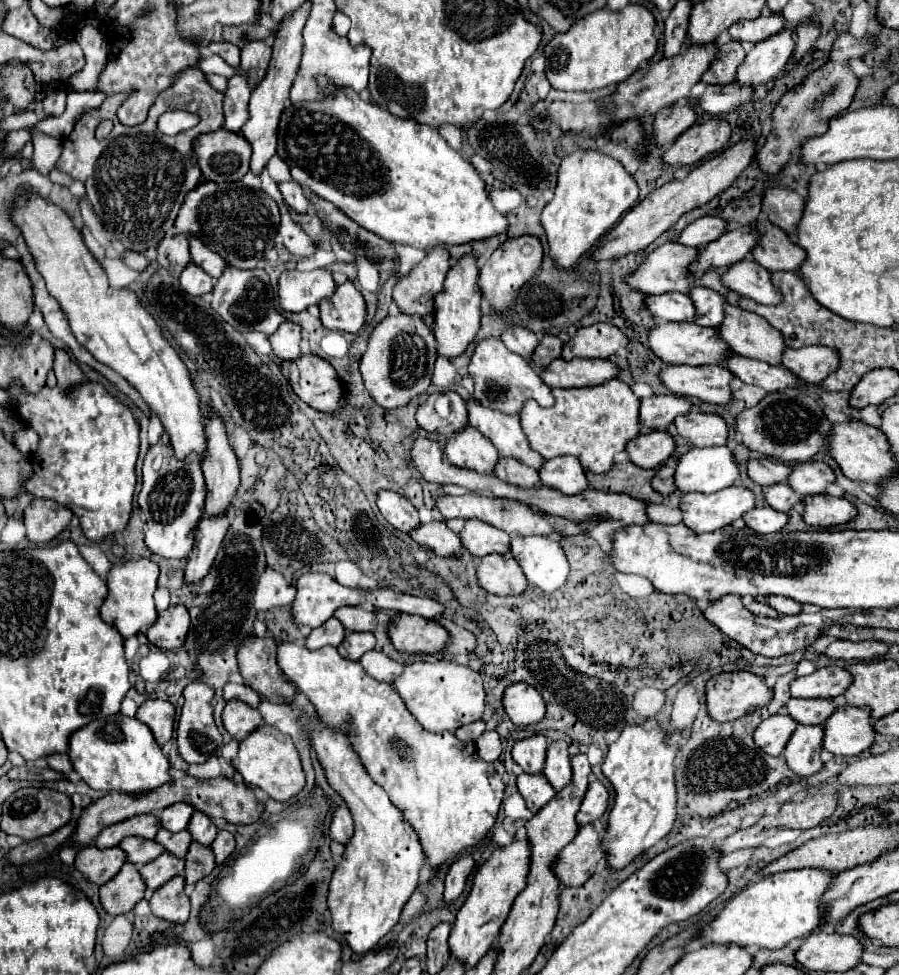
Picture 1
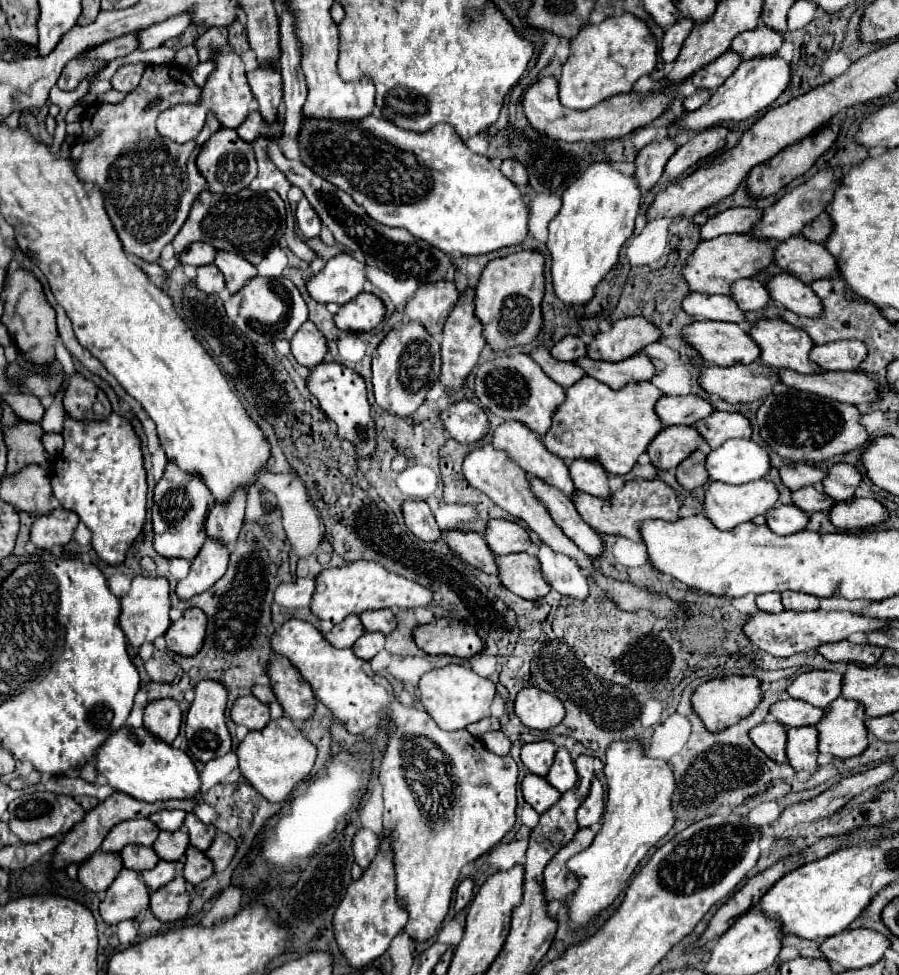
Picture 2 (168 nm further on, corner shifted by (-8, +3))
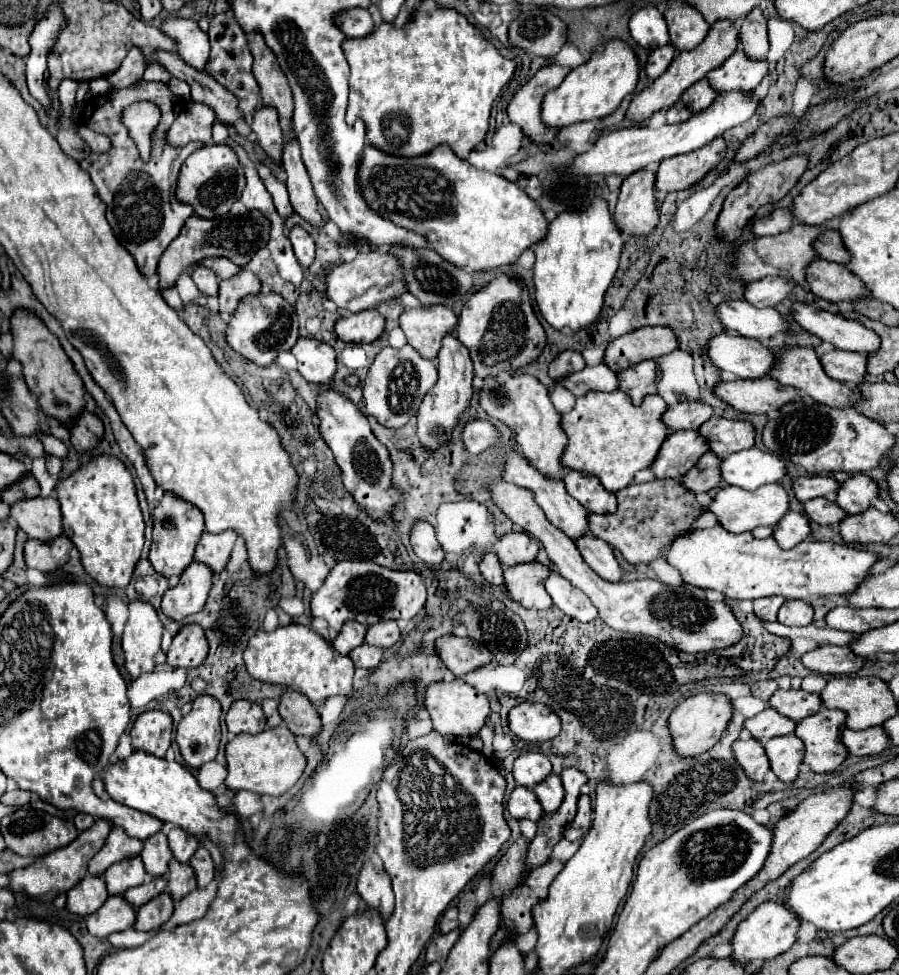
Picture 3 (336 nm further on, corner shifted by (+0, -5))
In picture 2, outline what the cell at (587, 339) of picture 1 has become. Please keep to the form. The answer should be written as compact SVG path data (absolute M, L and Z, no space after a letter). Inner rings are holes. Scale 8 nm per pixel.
M626 317L612 323L608 331L596 333L588 345L590 359L602 361L622 361L642 347L658 341L660 331L650 325L644 317Z

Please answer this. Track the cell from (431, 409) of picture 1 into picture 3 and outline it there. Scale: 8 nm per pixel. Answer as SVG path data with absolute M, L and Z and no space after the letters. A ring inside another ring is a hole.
M470 421L462 433L462 441L472 455L478 455L500 441L500 431L490 421Z

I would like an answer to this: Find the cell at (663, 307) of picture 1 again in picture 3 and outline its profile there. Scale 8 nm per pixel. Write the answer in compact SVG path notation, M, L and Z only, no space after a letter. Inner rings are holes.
M724 301L718 307L718 317L730 333L754 337L760 341L772 339L776 333L788 333L790 325L774 307L758 309L748 301Z

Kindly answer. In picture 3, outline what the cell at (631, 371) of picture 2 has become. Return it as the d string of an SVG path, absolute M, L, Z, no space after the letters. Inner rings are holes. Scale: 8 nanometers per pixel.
M642 361L640 365L622 371L618 377L620 377L620 389L632 397L634 405L642 405L646 395L658 393L654 361Z

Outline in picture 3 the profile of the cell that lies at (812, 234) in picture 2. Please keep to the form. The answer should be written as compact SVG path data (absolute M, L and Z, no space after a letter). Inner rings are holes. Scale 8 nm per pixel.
M826 231L824 235L820 235L820 239L814 243L818 255L826 261L834 261L834 263L848 263L850 261L850 253L848 249L842 245L842 237L838 231Z

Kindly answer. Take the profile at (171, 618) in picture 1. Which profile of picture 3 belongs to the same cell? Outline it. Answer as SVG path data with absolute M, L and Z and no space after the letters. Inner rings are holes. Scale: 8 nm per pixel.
M184 625L180 633L172 639L168 651L168 665L170 667L200 667L208 653L208 641L202 633L200 625Z

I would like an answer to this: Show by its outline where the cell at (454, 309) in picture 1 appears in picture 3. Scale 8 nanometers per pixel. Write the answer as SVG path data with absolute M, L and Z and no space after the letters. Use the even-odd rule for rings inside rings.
M444 337L442 349L438 353L438 383L426 393L420 409L418 409L418 439L422 441L424 449L440 449L452 437L454 427L460 421L460 415L470 407L472 399L472 361L468 349L454 337Z

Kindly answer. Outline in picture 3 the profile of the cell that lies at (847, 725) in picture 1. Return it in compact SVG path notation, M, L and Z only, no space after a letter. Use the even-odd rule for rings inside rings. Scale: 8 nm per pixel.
M820 709L796 725L796 735L804 741L804 763L814 773L830 773L840 767L848 751L840 739L846 713L840 709Z

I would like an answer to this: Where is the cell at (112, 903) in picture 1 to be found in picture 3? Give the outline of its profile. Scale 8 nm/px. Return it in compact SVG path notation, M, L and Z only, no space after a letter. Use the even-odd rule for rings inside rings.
M122 895L108 897L106 903L86 919L88 933L94 937L108 937L112 933L132 927L136 921L134 909L124 901Z

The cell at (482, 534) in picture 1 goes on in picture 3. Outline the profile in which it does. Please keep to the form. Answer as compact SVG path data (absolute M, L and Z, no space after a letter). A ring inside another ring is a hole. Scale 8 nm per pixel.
M506 533L498 539L494 551L502 565L530 563L538 555L538 541L526 533Z

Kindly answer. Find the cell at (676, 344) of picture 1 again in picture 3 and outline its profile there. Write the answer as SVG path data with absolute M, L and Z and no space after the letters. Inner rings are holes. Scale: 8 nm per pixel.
M730 333L716 335L710 341L708 355L718 369L730 371L740 379L762 379L776 367L776 353L770 347L762 345L758 339Z

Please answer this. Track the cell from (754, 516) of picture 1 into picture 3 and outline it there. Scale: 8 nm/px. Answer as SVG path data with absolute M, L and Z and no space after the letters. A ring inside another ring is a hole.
M790 511L782 517L782 521L774 527L774 539L782 549L790 549L806 539L810 539L810 519L804 513Z

